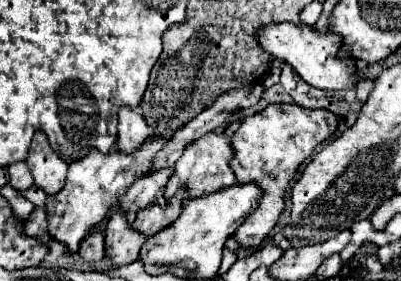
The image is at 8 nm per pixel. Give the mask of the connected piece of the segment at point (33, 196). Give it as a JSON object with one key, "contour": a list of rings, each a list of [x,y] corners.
{"contour":[[[31,187],[31,189],[27,189],[27,191],[19,191],[19,195],[25,197],[25,199],[29,199],[29,201],[35,205],[35,209],[43,207],[43,205],[45,205],[45,197],[47,197],[39,187]]]}

